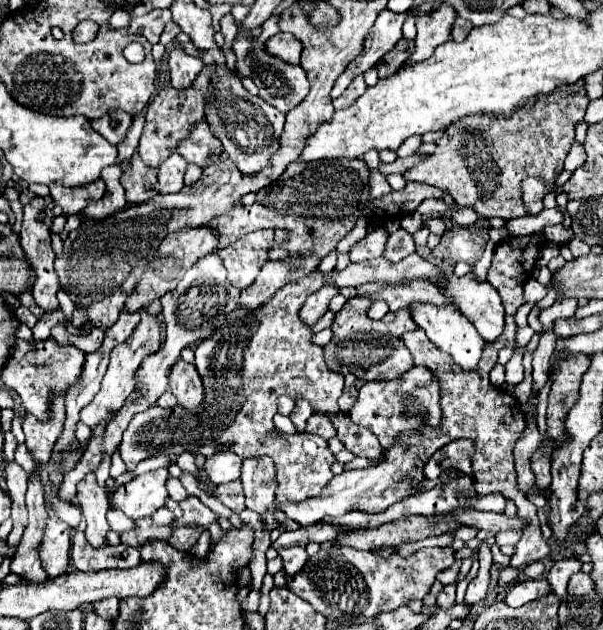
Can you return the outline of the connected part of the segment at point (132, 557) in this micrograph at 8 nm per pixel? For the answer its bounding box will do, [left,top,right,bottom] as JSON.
[71,532,139,572]

